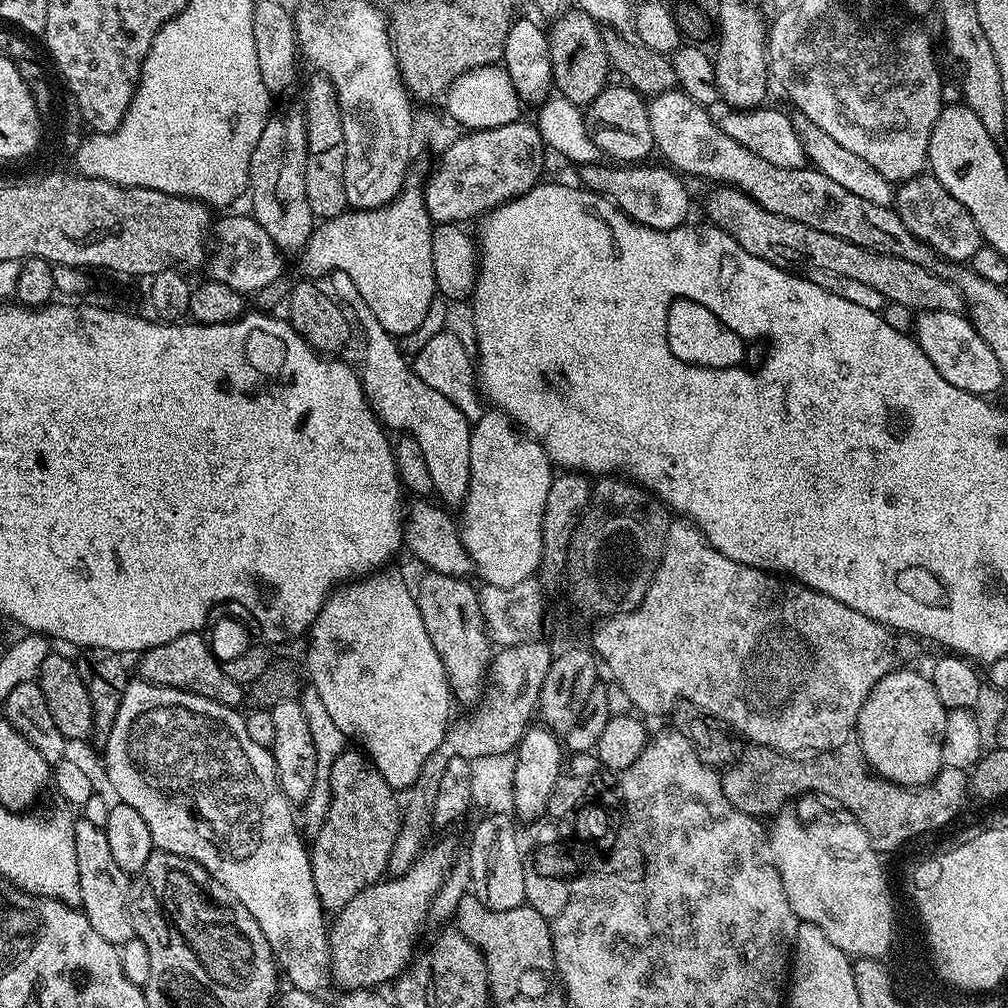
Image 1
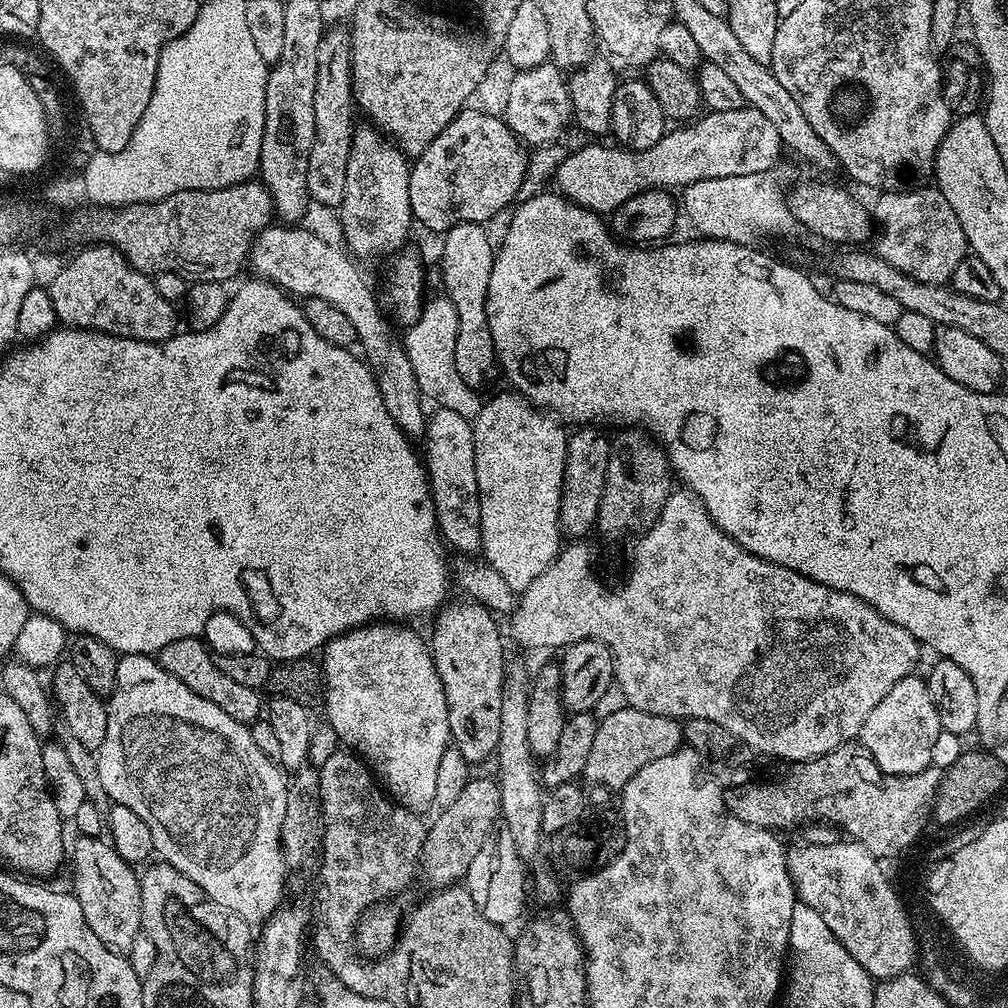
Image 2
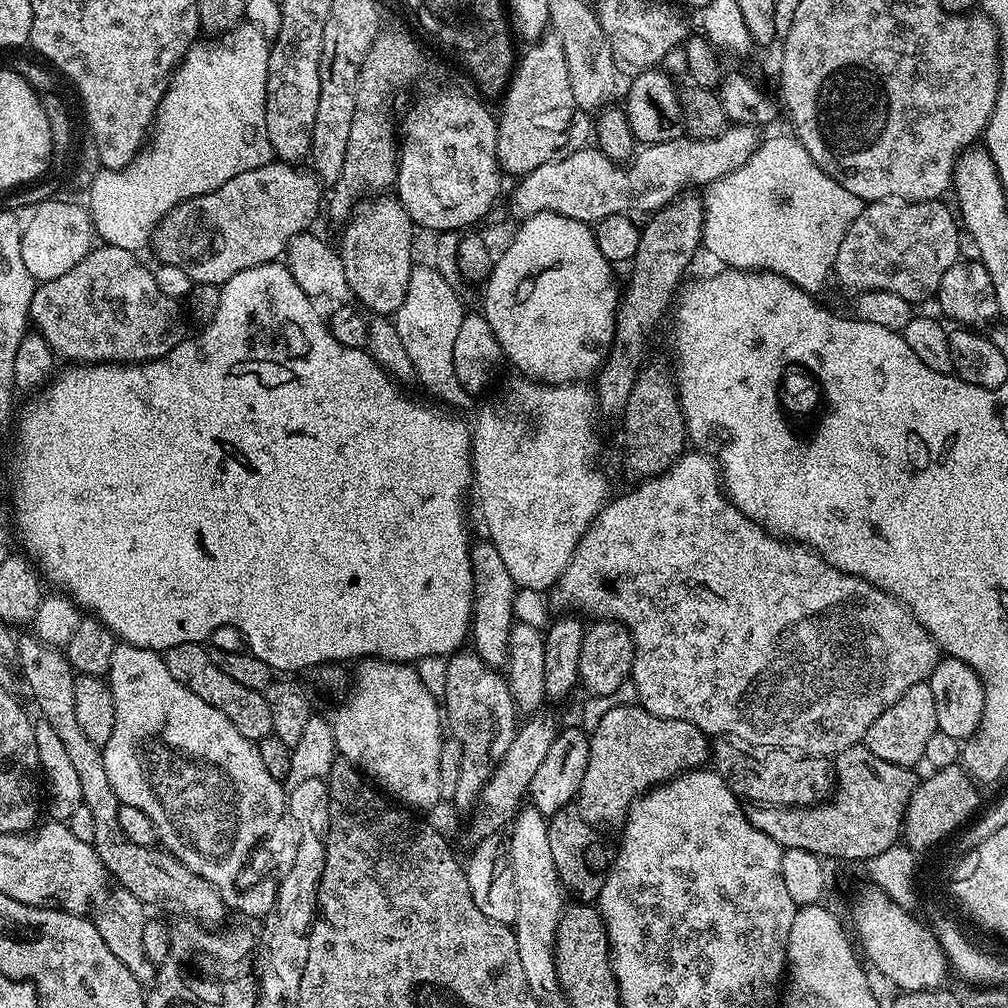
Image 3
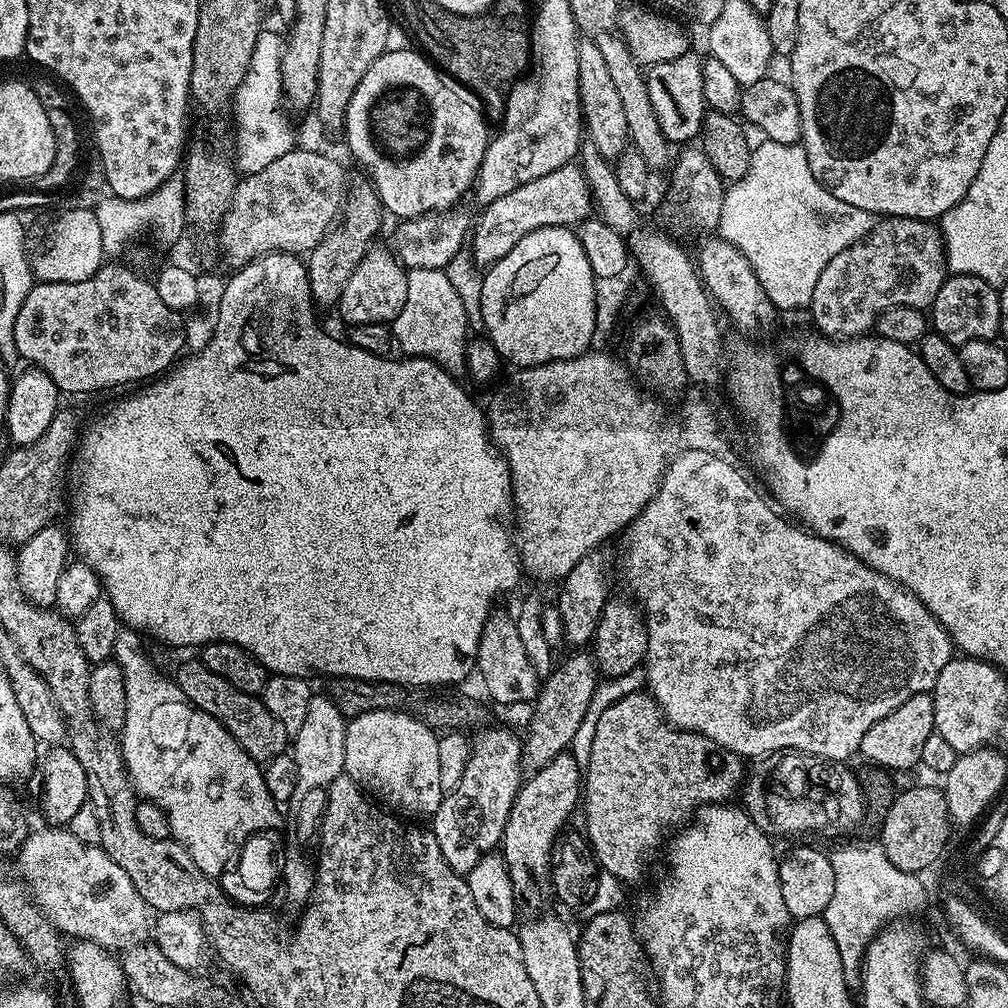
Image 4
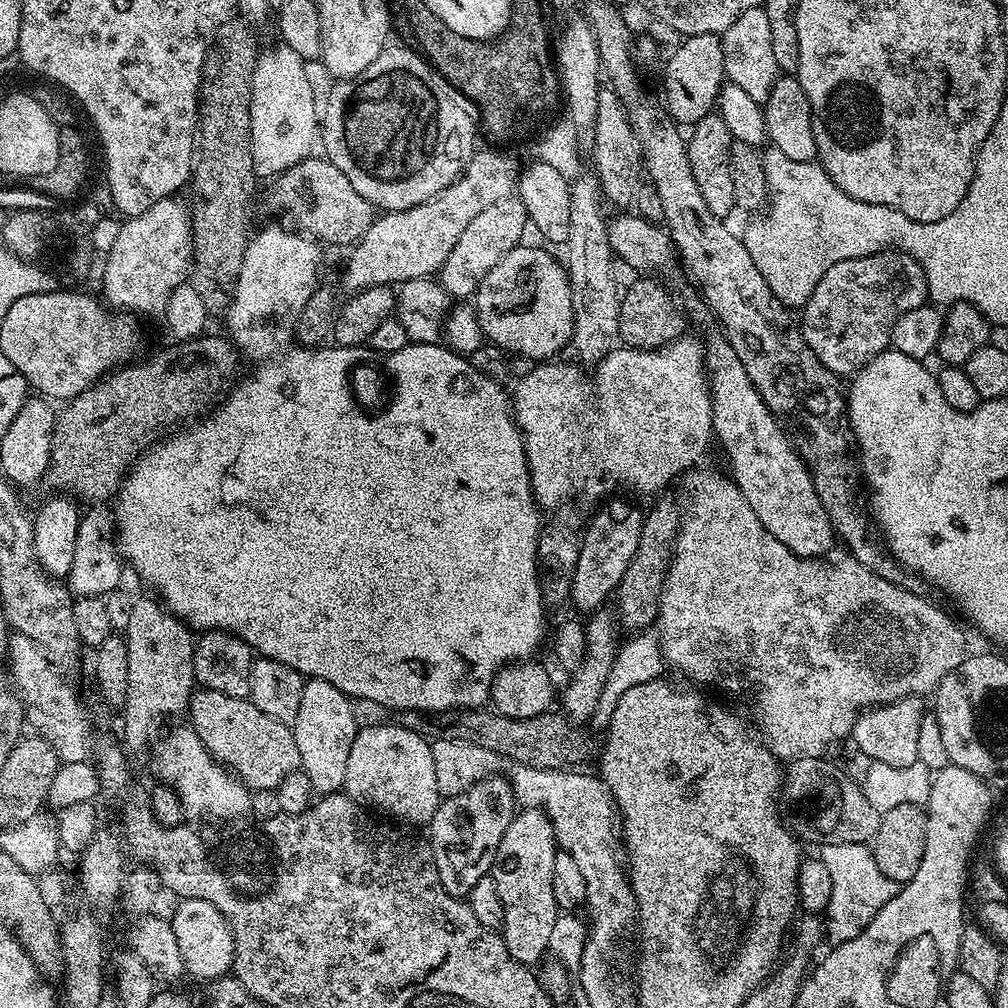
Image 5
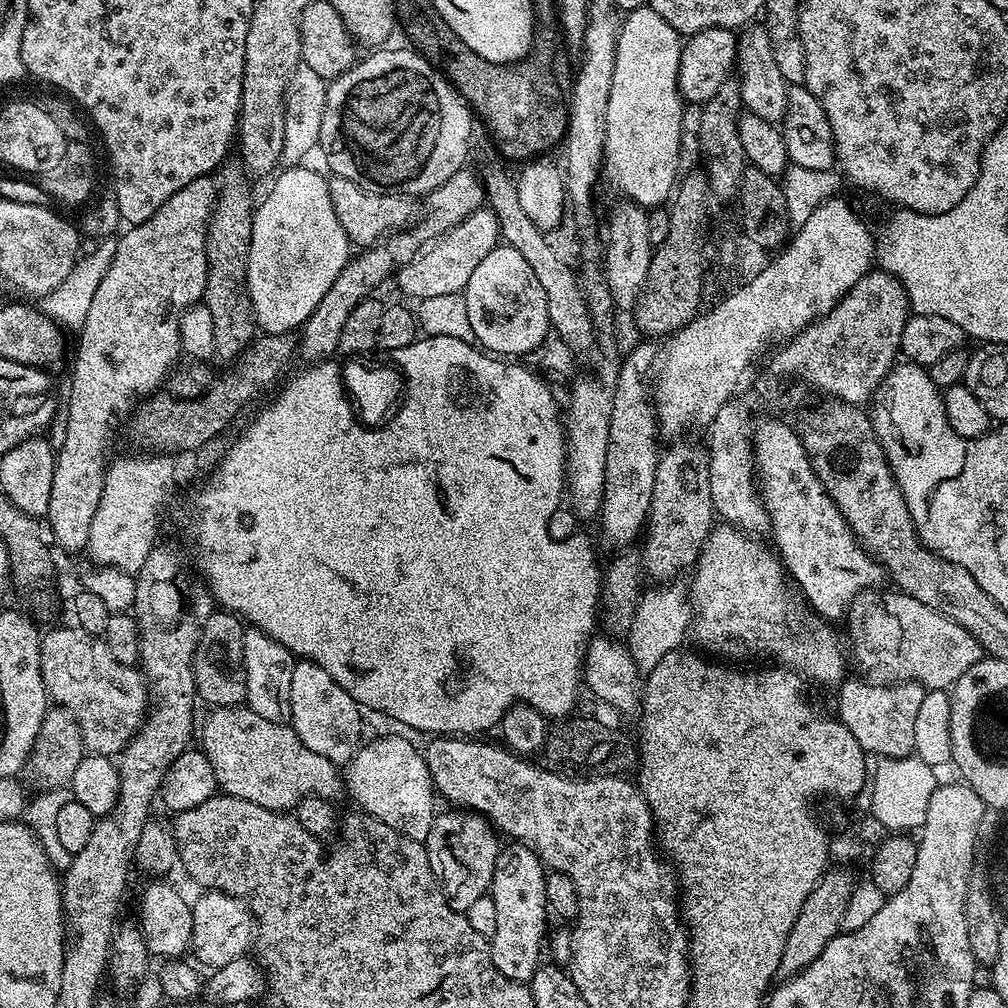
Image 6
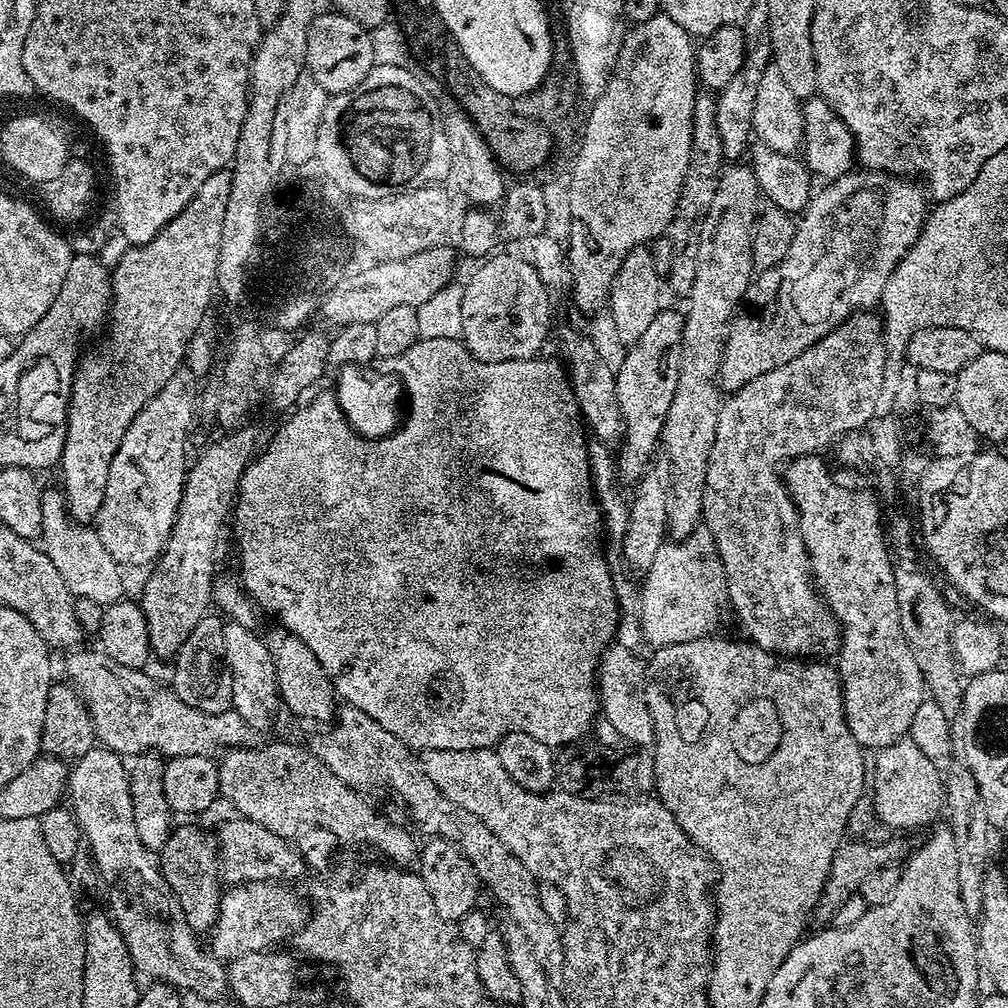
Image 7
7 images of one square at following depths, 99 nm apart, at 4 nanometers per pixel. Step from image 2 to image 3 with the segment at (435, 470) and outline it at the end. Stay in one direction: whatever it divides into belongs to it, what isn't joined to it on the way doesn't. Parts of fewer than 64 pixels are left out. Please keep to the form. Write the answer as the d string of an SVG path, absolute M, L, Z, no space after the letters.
M481 538L477 544L475 541L474 575L476 590L472 602L470 644L476 655L481 656L491 668L500 670L508 663L508 639L514 623L512 607L518 585L514 582L514 578L510 578L510 570L506 570L502 554L498 554L496 547L487 538Z

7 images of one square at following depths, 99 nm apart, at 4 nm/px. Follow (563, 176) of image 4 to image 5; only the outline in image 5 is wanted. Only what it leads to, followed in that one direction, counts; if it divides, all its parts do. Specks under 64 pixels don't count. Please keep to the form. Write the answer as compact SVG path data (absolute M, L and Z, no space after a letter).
M515 195L502 198L494 202L494 206L482 210L482 214L476 215L466 226L464 233L458 237L454 250L450 250L450 258L440 268L438 282L445 288L452 298L472 298L476 295L476 287L502 262L510 250L521 247L524 236L524 224L526 226L526 213L523 202Z

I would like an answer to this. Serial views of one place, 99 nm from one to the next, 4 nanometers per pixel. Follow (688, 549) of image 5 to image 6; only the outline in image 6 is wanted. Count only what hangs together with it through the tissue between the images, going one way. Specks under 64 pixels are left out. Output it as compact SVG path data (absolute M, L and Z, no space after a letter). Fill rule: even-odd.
M723 522L717 523L709 532L691 573L691 635L696 635L701 644L699 647L709 657L724 662L752 662L755 656L761 656L764 659L761 661L790 668L805 681L839 685L846 673L844 652L832 629L835 627L820 622L816 632L792 632L788 619L796 604L788 593L786 569L777 553L769 545L768 549L760 543L764 542ZM865 590L852 601L846 612L848 632L852 635L852 652L856 660L868 672L873 672L873 677L884 682L903 682L912 680L921 684L926 690L951 689L953 684L974 666L974 662L982 659L980 643L970 634L970 630L962 630L958 622L950 622L942 614L930 610L930 606L922 606L918 598L910 598L904 592L891 590L879 596L876 590Z

